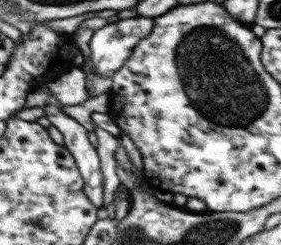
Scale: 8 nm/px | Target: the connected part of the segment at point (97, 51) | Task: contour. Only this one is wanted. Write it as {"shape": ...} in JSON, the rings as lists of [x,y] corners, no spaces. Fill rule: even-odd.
{"shape":[[[141,16],[119,19],[95,30],[89,41],[90,66],[95,74],[112,76],[153,27],[154,18]]]}

